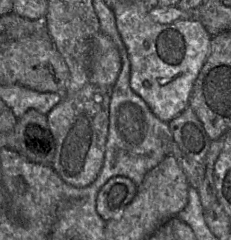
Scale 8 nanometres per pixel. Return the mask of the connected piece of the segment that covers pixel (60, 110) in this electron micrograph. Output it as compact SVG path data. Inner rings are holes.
M88 83L62 100L48 114L48 125L56 151L51 167L66 183L86 187L97 178L103 166L109 124L109 89Z

